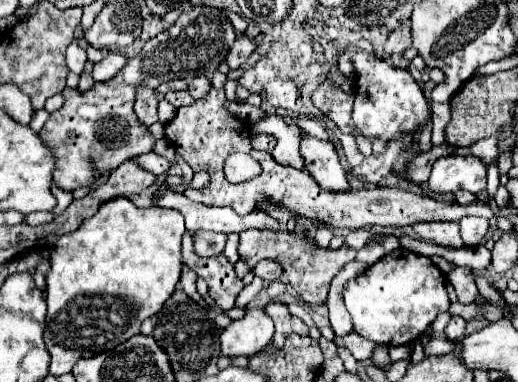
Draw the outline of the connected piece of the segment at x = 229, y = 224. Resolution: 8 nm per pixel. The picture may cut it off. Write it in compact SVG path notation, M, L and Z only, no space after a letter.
M166 191L160 199L162 207L178 209L186 219L186 229L196 231L214 231L214 233L242 233L246 229L280 229L280 223L264 211L252 211L248 215L238 215L228 207L206 207L186 199L182 193Z

